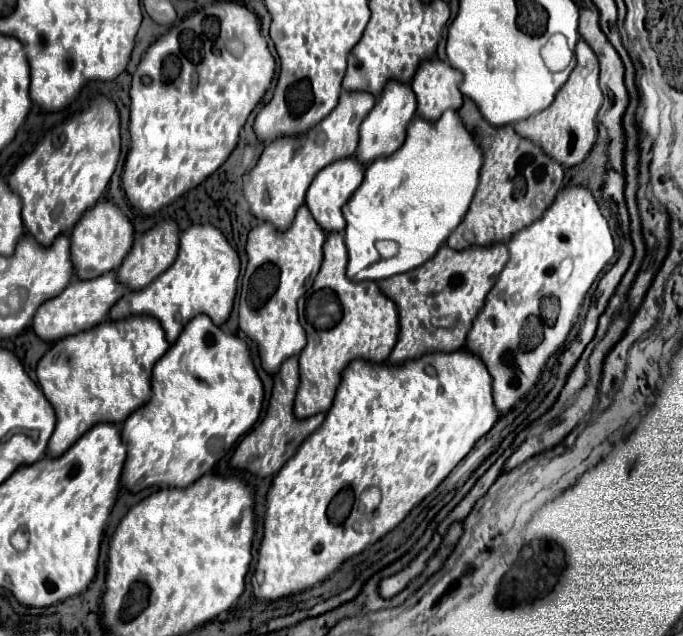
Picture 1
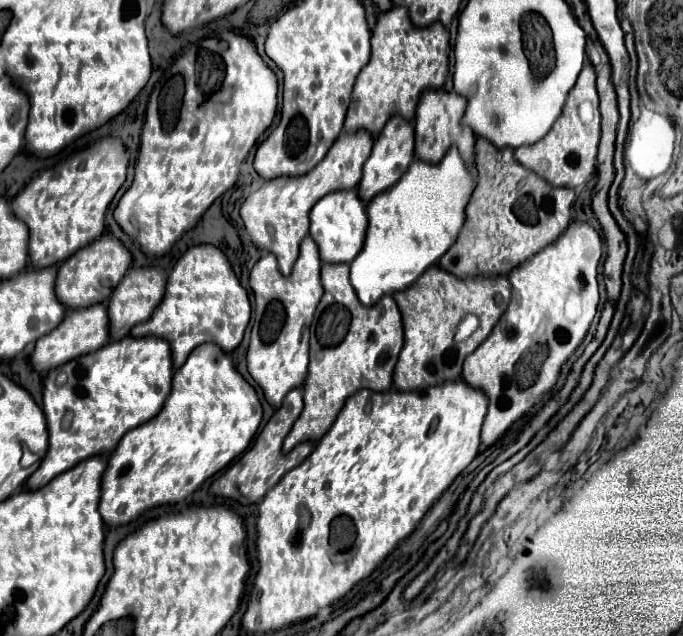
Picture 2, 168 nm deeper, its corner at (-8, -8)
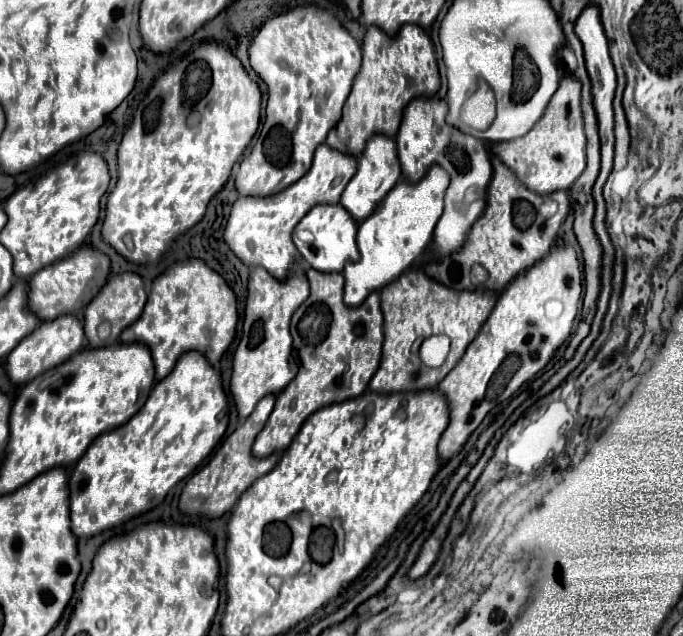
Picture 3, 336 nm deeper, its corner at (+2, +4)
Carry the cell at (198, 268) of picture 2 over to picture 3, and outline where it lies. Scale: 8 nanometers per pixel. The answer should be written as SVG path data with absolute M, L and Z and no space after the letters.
M187 258L171 264L153 280L143 314L123 330L121 342L145 342L155 360L155 376L161 380L173 370L177 358L187 350L199 350L211 364L217 364L233 340L235 326L237 294L233 288L203 260Z

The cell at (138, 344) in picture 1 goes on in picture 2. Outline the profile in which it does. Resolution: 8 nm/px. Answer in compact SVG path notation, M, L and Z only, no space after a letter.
M127 336L51 370L43 388L49 448L39 468L27 478L27 488L37 490L91 456L109 456L125 432L159 414L169 396L171 378L171 348L155 336L141 340Z

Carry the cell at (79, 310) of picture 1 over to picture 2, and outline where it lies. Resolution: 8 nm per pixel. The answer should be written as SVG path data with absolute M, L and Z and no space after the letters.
M93 304L89 308L81 310L71 310L67 312L65 320L49 334L39 338L35 342L35 350L29 356L29 364L33 366L35 372L45 374L51 368L57 368L59 364L67 364L67 360L75 360L87 352L95 352L101 346L105 346L109 340L109 318L107 310L103 304Z

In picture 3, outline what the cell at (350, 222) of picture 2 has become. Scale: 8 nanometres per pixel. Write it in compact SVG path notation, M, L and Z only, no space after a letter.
M317 204L295 226L293 242L311 268L321 272L341 272L349 260L357 260L357 226L357 220L341 204Z

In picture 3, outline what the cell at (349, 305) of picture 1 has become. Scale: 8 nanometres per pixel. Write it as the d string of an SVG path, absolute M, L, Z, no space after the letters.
M309 268L305 274L311 282L311 296L297 308L291 320L291 336L299 358L299 372L287 388L277 394L277 404L253 444L253 454L257 458L287 450L303 422L315 410L361 396L379 368L383 344L383 312L379 292L373 292L359 306L347 306L343 302L343 276L339 272L319 272Z

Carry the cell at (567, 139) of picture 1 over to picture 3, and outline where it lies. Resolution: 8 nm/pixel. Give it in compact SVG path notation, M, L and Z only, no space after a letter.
M565 74L545 116L523 136L509 142L493 144L495 156L499 156L523 184L545 196L555 190L569 190L573 182L585 170L585 130L581 112L581 82L575 74Z

